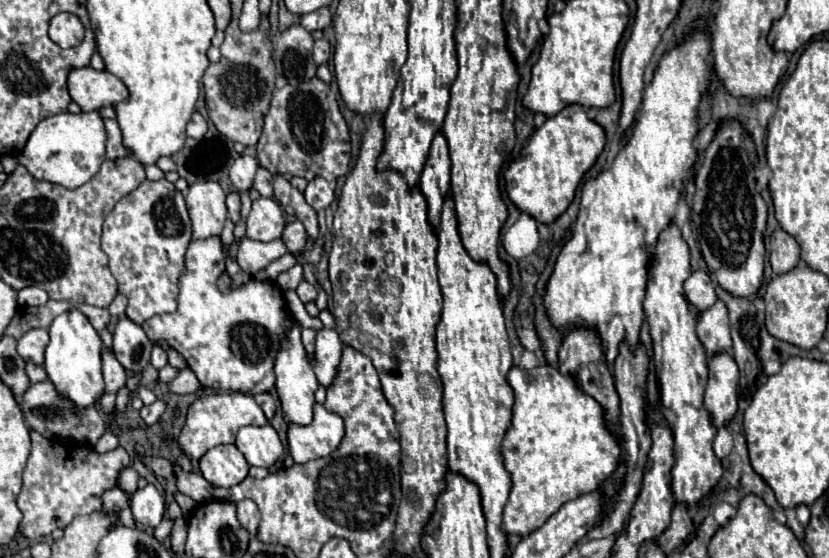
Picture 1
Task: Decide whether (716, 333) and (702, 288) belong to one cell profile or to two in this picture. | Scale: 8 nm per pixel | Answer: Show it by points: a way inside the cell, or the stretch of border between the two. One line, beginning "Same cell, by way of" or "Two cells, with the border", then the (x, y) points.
Two cells, with the border (698, 314), (701, 314), (702, 312), (704, 312), (704, 310), (708, 310), (708, 308), (711, 308), (719, 299)

